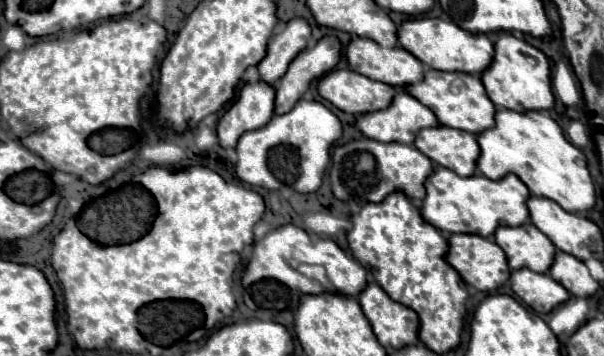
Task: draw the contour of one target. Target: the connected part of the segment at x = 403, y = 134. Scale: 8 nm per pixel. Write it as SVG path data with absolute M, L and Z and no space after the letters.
M401 89L401 93L393 97L387 109L359 115L355 125L369 139L381 143L397 141L411 145L419 129L435 127L439 123L429 107L421 105L415 97Z

